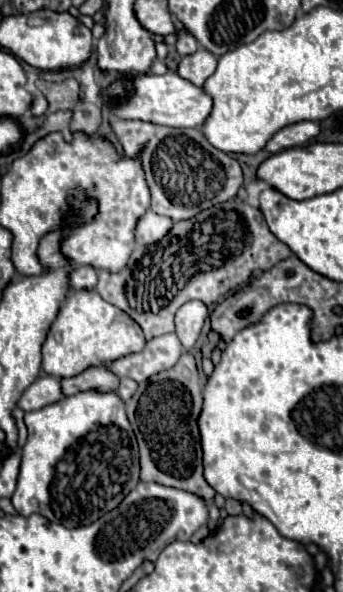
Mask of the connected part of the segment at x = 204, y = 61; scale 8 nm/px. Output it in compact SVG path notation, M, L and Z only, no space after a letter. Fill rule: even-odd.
M199 48L195 54L181 58L177 74L195 86L203 86L203 82L215 72L215 68L217 68L217 58L209 50Z

